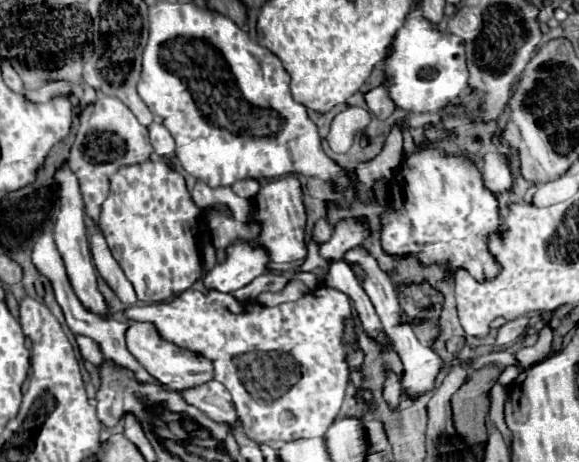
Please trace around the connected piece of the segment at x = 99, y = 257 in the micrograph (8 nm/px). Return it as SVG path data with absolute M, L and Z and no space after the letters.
M91 226L89 228L89 238L91 238L91 254L93 254L93 262L95 262L95 268L99 270L101 278L109 284L109 288L119 296L119 300L123 304L135 304L137 302L137 296L133 292L133 286L131 282L125 278L121 266L117 264L117 260L113 258L103 234Z

